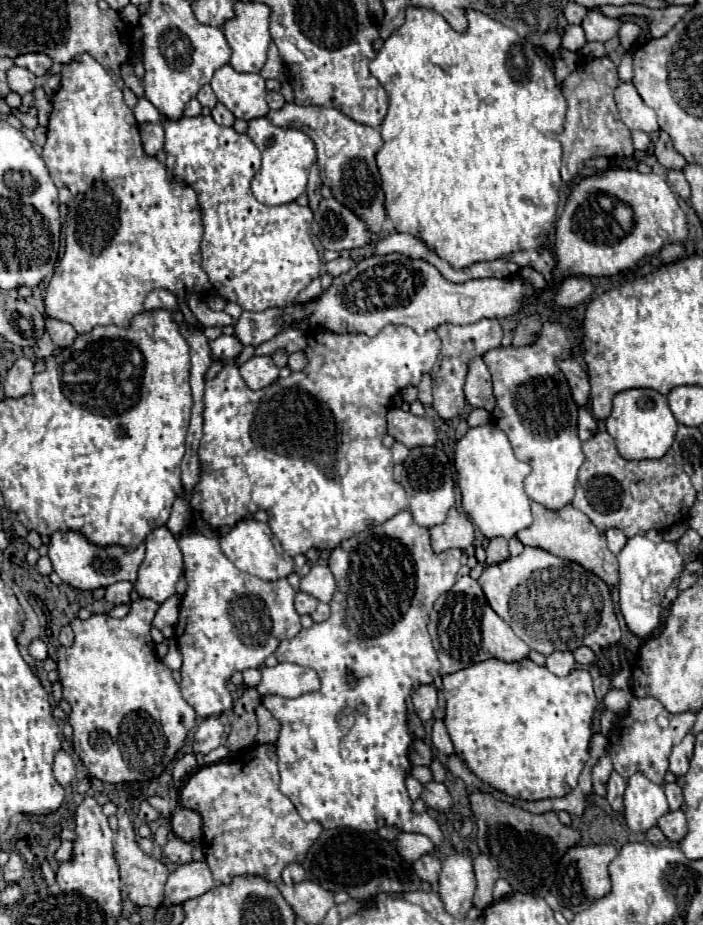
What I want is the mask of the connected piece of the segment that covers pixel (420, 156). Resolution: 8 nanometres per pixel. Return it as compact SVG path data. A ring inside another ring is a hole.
M410 7L406 11L406 21L400 29L396 29L378 51L376 59L370 63L370 73L382 83L390 97L388 115L380 125L384 147L376 155L378 171L382 177L382 191L384 191L384 207L386 215L394 223L394 229L398 233L410 233L418 235L432 251L438 253L444 261L448 261L454 269L470 267L478 261L492 261L498 257L516 259L520 257L520 267L532 267L540 271L546 279L550 277L554 269L554 259L550 253L550 241L548 233L552 229L556 207L558 207L558 193L563 182L560 175L562 164L562 145L560 133L564 131L564 113L566 113L566 99L562 91L558 89L558 83L554 79L552 69L536 55L534 47L528 45L518 37L516 31L504 27L502 23L486 17L484 13L468 11L468 33L456 33L442 15L422 9L422 7Z

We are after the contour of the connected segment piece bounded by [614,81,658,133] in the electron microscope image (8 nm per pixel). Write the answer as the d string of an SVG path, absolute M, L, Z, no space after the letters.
M620 81L614 91L614 97L620 111L620 119L628 129L640 129L646 133L658 131L656 113L640 99L640 93L632 83Z

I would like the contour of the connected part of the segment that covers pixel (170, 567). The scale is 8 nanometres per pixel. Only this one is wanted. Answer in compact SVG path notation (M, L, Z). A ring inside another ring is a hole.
M160 527L146 537L146 559L138 569L134 589L140 597L164 603L176 593L176 581L182 577L184 563L174 535Z

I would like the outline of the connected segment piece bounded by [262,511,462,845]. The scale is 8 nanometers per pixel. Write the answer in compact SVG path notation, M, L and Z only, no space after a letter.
M400 511L398 515L394 515L392 519L388 519L382 525L370 527L350 539L346 539L344 543L340 543L330 559L328 559L328 567L336 577L336 593L330 601L330 617L324 623L314 623L310 629L302 629L296 637L292 639L284 639L278 649L276 649L276 659L278 661L286 661L286 663L296 663L302 667L312 667L322 681L322 687L318 691L312 693L304 693L296 699L262 699L262 705L280 721L280 737L276 741L276 755L278 755L278 769L280 769L280 791L290 797L290 801L294 803L294 807L298 809L300 817L304 821L320 821L324 829L332 829L332 827L356 827L358 831L376 831L376 821L384 819L388 825L396 827L398 831L406 831L406 833L422 833L426 837L430 837L430 841L434 845L438 845L442 841L442 831L438 827L438 823L424 811L424 813L414 813L412 811L412 799L408 797L404 779L410 773L410 761L408 761L408 747L412 743L412 735L408 731L408 707L406 707L406 699L412 691L412 687L416 683L432 683L434 677L438 675L440 669L440 661L436 657L436 651L432 647L432 639L428 635L428 613L434 605L434 601L442 595L448 593L450 587L456 581L458 569L460 569L460 557L462 551L460 549L448 549L442 553L434 553L430 547L430 533L426 527L420 527L414 523L410 511Z

